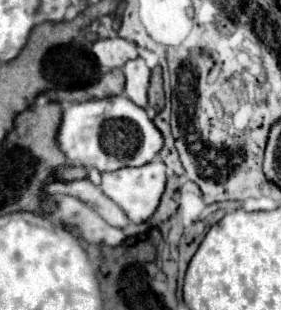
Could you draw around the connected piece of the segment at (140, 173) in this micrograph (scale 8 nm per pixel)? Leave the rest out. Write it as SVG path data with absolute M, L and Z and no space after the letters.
M150 161L142 167L122 167L118 171L104 173L100 189L128 215L132 223L144 223L152 217L152 213L158 207L160 197L164 193L164 183L166 183L166 165L162 161Z

